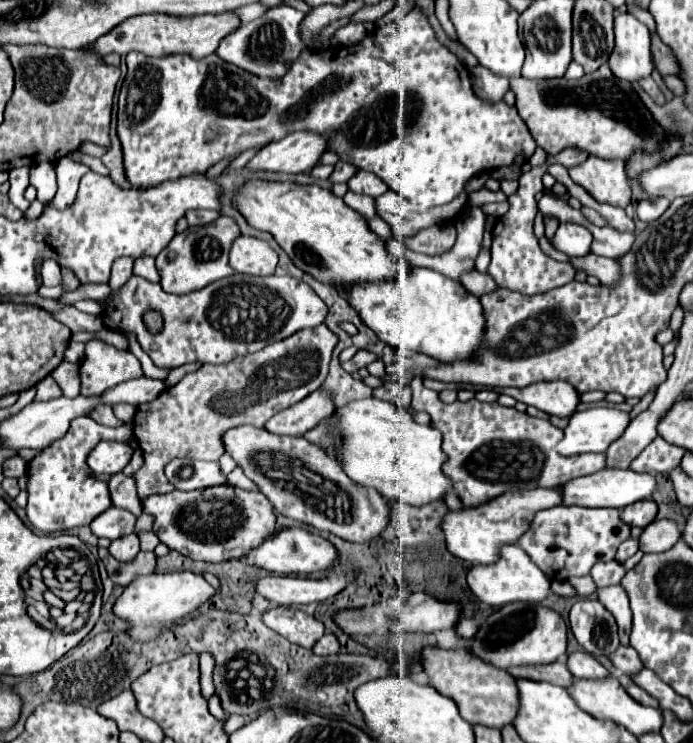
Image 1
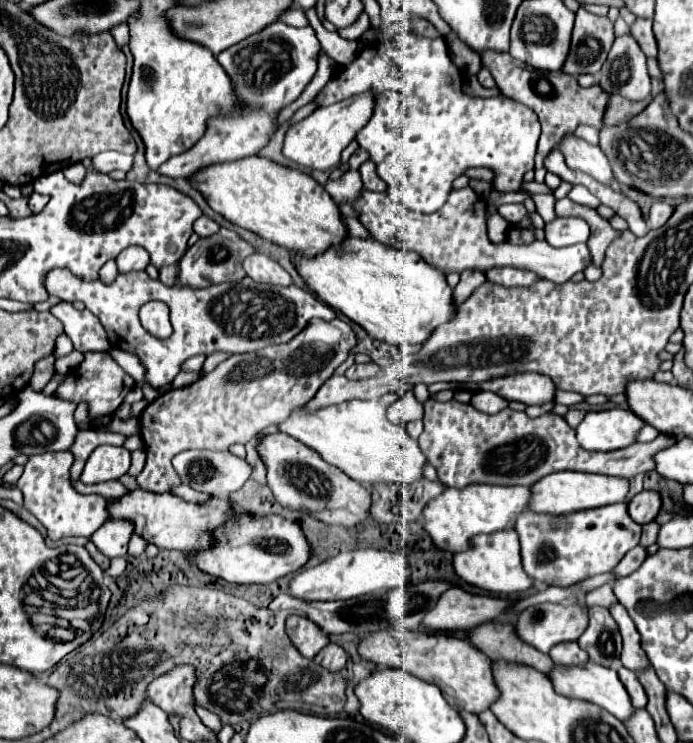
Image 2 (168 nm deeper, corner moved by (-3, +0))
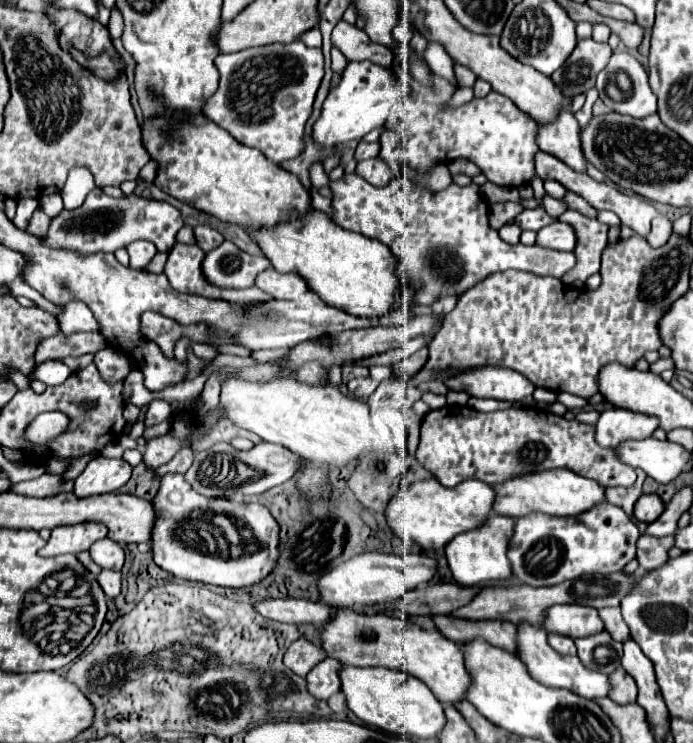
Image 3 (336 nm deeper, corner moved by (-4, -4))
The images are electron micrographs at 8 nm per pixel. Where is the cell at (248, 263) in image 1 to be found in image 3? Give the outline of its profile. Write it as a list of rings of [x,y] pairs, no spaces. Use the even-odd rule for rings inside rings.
[[[275,268],[263,270],[255,278],[255,286],[267,292],[273,298],[281,300],[295,300],[299,298],[305,290],[309,290],[307,282],[295,274],[279,274]]]

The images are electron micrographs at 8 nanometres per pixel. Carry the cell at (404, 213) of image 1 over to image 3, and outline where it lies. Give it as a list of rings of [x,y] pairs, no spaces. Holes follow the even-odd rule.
[[[355,172],[345,174],[341,180],[331,182],[331,206],[335,210],[335,222],[341,228],[389,246],[399,258],[399,276],[403,284],[419,288],[419,304],[433,304],[445,294],[459,296],[493,272],[515,268],[537,276],[563,278],[575,266],[573,252],[559,252],[539,244],[511,246],[503,242],[497,230],[487,222],[489,204],[477,184],[451,184],[435,192],[429,200],[413,200],[413,188],[407,190],[407,182],[409,178],[401,176],[393,178],[385,188],[373,188]]]

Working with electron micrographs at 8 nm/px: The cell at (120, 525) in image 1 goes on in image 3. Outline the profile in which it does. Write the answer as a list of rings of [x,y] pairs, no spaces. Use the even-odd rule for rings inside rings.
[[[103,538],[95,542],[91,548],[91,558],[101,566],[101,568],[111,568],[111,570],[121,570],[125,562],[125,552],[119,542],[113,542],[109,538]]]

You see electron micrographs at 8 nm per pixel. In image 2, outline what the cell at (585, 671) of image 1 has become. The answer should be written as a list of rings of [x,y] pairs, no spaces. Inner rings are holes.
[[[576,642],[556,644],[548,654],[558,664],[584,664],[584,662],[588,662],[588,654]]]

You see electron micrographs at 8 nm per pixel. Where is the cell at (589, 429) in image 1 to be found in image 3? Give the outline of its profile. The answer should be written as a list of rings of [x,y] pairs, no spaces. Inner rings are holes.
[[[611,408],[601,412],[595,424],[595,442],[603,448],[619,448],[627,440],[645,440],[659,426],[657,418]]]

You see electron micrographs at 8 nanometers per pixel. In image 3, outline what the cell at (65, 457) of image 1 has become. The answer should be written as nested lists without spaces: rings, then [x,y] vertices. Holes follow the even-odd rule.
[[[81,522],[73,526],[57,526],[51,532],[45,548],[39,550],[41,556],[59,556],[59,554],[77,554],[89,550],[89,546],[107,536],[105,524],[99,522]]]

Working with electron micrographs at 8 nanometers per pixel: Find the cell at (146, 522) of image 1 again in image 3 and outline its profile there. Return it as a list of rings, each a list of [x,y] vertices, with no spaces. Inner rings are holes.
[[[101,570],[101,574],[97,576],[97,582],[101,584],[101,588],[107,596],[117,596],[121,592],[121,572]]]

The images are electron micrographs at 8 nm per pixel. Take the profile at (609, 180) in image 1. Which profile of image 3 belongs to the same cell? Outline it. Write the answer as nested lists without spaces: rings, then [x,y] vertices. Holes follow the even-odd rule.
[[[563,110],[559,118],[547,126],[539,126],[537,146],[563,160],[575,172],[587,172],[587,158],[581,146],[581,128],[571,110]]]

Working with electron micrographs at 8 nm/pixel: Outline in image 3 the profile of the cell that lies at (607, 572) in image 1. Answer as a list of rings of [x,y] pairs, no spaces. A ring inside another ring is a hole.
[[[641,536],[637,542],[637,560],[643,570],[655,570],[667,562],[667,550],[673,546],[673,536],[653,538]]]

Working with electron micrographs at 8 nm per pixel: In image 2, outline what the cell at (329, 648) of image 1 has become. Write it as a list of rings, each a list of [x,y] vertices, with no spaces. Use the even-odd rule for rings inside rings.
[[[328,644],[326,648],[322,648],[322,652],[318,652],[318,656],[314,656],[314,662],[328,672],[340,672],[346,664],[346,658],[346,652],[338,644]]]

